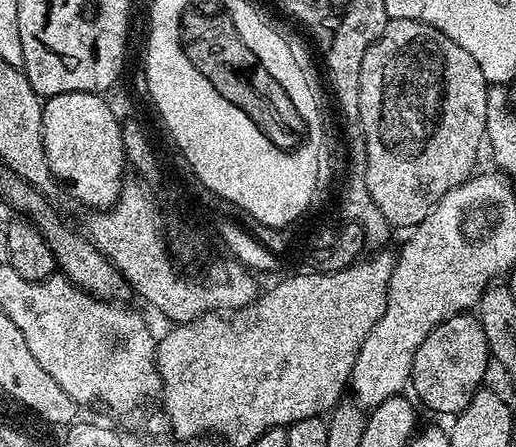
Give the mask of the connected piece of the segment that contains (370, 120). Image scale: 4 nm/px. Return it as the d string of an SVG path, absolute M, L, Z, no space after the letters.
M390 20L390 22L389 22L389 24L388 24L388 25L387 25L387 26L386 26L386 27L385 27L385 29L384 29L384 30L383 30L383 34L379 34L379 38L378 38L378 39L377 39L377 40L376 40L376 41L375 41L375 42L374 42L374 43L373 43L373 45L371 45L371 46L370 46L370 48L368 48L368 50L366 50L366 51L365 51L365 53L364 53L364 54L363 54L363 74L359 74L359 114L360 114L360 115L361 115L361 119L360 119L360 121L359 121L359 130L360 130L360 132L361 132L361 133L363 133L363 134L364 134L364 136L365 136L365 153L366 153L366 154L367 154L367 162L366 162L366 163L365 163L365 177L366 177L366 178L367 178L367 190L371 190L371 198L375 198L375 206L379 206L379 211L381 211L381 212L382 212L382 214L383 214L383 218L387 218L387 222L388 222L388 223L389 223L389 224L390 224L390 226L392 226L392 227L393 227L393 228L394 228L394 229L397 229L397 228L405 228L405 229L404 229L404 230L412 230L412 229L414 229L414 228L416 228L416 227L417 227L417 225L419 225L419 224L421 224L421 223L422 223L422 222L423 222L423 218L427 218L427 214L431 214L431 210L432 210L432 209L433 209L433 208L434 208L434 207L435 207L435 205L437 205L437 203L438 203L438 202L439 202L439 198L443 198L443 194L447 194L447 190L448 190L448 189L449 189L449 188L454 188L454 187L455 187L455 186L459 186L459 185L460 185L460 184L461 184L461 183L463 183L463 182L464 182L464 181L465 181L465 180L467 180L467 179L469 179L469 177L470 177L470 176L472 176L472 175L474 175L474 172L475 172L475 169L476 169L476 168L477 168L477 167L478 167L478 165L477 165L477 166L476 166L476 164L477 164L477 155L479 155L479 154L480 154L480 152L481 152L481 144L482 144L482 148L483 148L483 141L484 141L484 140L485 140L485 127L486 127L486 126L487 126L487 94L488 94L488 93L489 93L489 90L490 90L490 87L491 87L491 85L490 85L490 83L489 83L489 81L487 81L487 80L485 80L485 79L484 79L484 78L483 78L483 70L479 70L479 62L475 62L475 58L471 58L471 54L467 54L467 50L463 50L463 46L459 46L459 42L451 42L451 38L447 38L447 34L443 34L443 33L442 33L442 32L440 32L440 31L439 31L439 30L435 30L435 26L431 26L431 25L430 25L430 24L424 24L424 23L423 23L423 22L419 22L419 21L418 21L418 20Z

